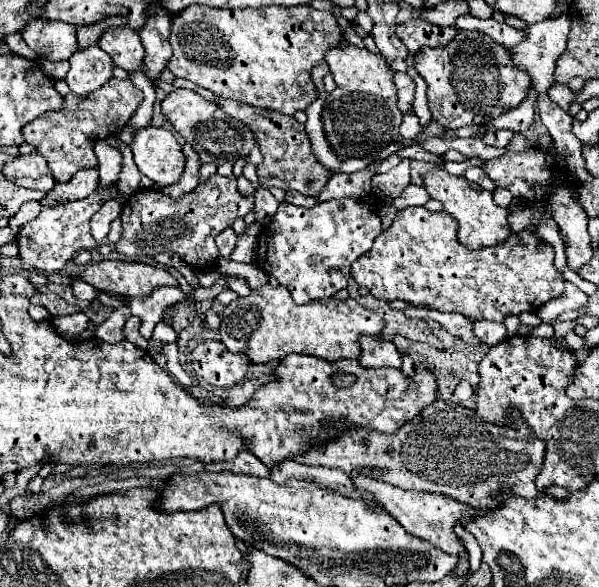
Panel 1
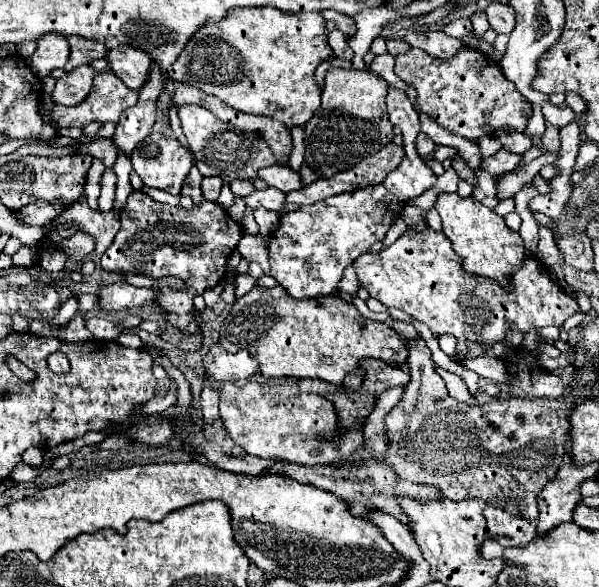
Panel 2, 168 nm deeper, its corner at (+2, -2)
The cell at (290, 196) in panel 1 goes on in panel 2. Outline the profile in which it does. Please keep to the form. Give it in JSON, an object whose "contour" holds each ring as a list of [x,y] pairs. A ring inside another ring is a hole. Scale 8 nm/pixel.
{"contour":[[[267,187],[265,191],[255,191],[253,195],[245,197],[245,203],[251,209],[257,209],[257,205],[261,205],[261,207],[271,209],[271,211],[281,211],[287,205],[285,193],[281,189],[275,189],[275,187]]]}

